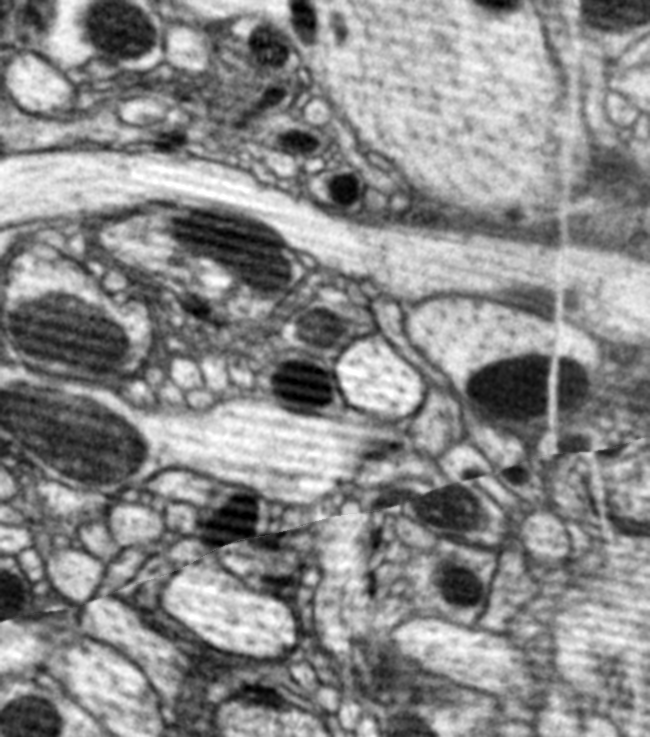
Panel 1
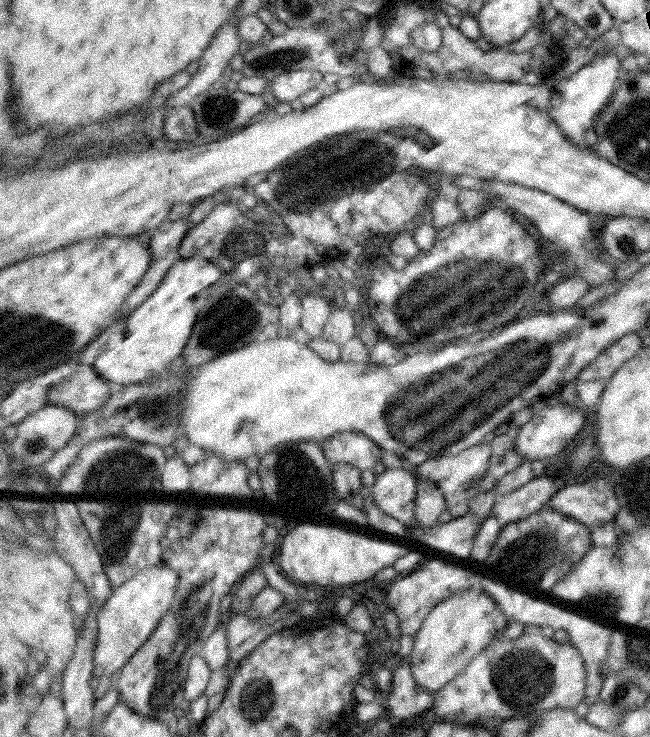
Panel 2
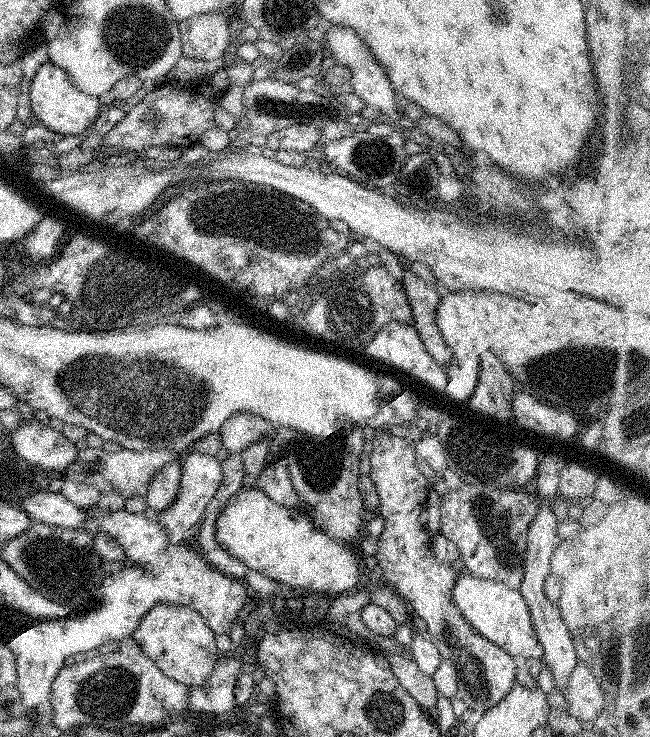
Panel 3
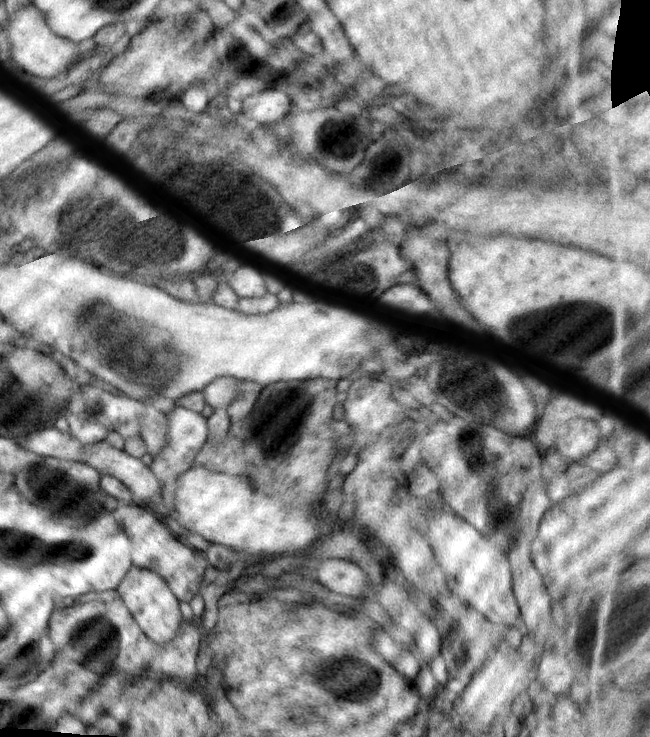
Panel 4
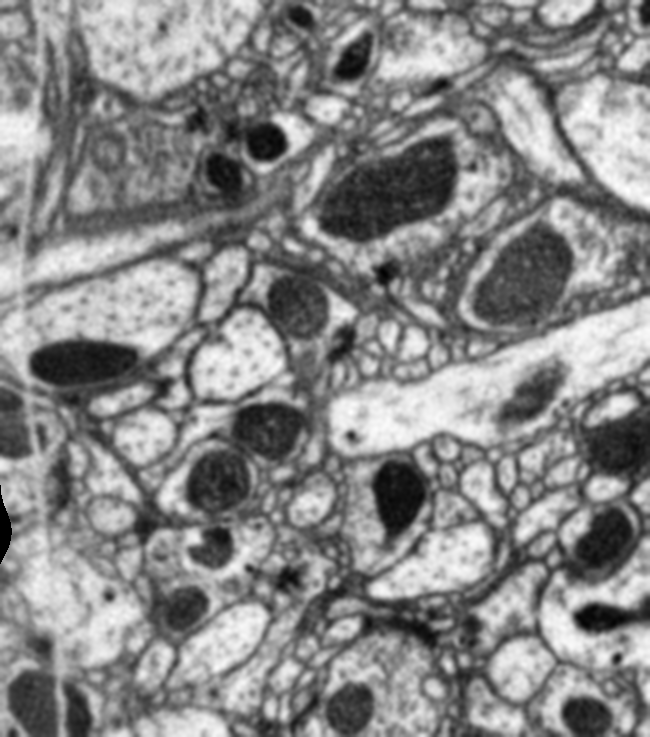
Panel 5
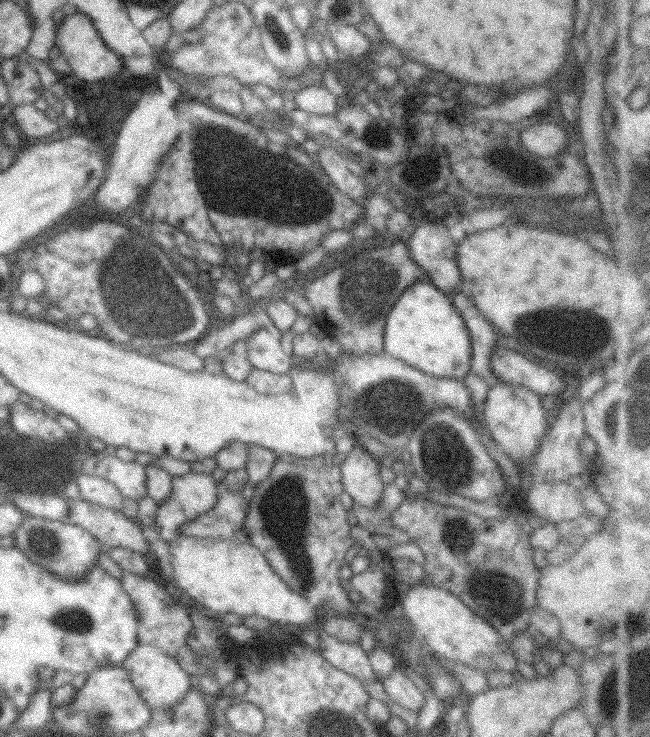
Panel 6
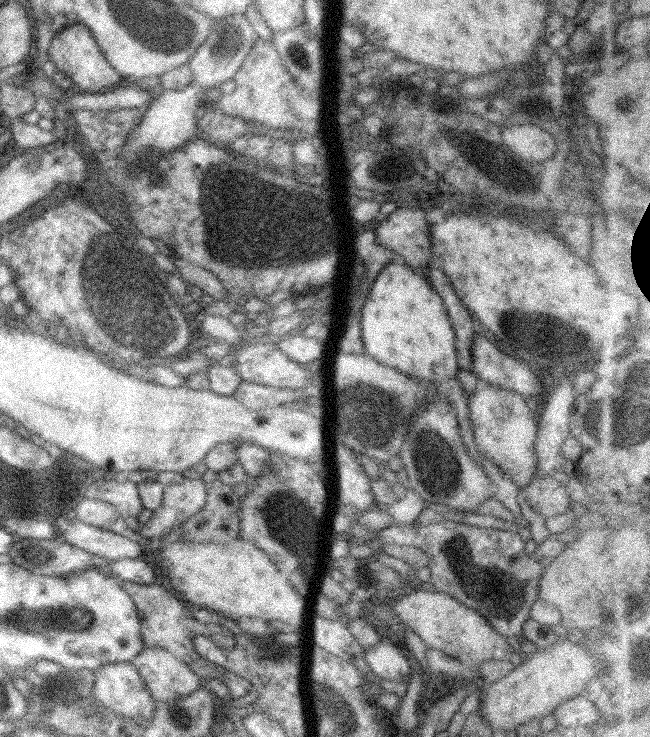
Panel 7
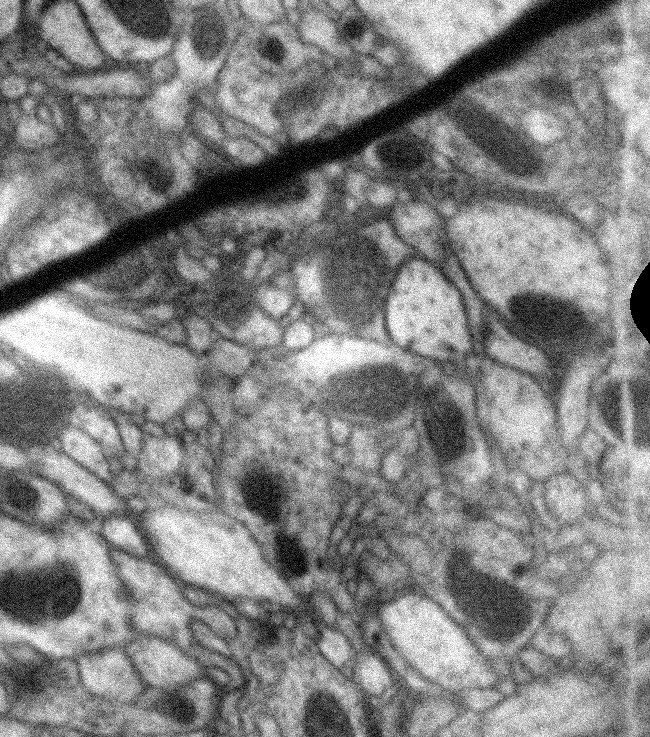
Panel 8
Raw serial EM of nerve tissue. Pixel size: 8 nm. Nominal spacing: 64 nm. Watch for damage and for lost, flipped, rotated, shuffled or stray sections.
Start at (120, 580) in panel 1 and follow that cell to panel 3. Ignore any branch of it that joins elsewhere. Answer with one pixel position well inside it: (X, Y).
(233, 473)

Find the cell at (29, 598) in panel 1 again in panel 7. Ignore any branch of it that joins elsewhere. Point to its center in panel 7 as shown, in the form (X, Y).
(48, 557)

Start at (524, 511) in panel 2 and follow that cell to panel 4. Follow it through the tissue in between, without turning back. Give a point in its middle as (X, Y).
(51, 444)

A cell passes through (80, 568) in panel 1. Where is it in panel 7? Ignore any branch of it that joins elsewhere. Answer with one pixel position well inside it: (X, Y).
(101, 543)

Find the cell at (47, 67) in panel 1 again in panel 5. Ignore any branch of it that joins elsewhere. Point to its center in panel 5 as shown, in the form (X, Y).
(573, 2)

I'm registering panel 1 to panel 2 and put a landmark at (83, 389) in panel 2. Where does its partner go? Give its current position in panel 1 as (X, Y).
(430, 423)

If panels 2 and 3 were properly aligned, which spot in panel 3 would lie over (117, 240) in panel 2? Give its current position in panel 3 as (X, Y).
(472, 299)

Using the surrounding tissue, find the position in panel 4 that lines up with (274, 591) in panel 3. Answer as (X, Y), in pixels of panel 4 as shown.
(228, 563)

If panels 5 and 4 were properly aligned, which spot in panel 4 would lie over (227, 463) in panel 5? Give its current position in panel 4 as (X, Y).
(457, 363)

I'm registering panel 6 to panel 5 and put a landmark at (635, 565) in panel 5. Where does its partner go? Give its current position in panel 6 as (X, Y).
(30, 579)

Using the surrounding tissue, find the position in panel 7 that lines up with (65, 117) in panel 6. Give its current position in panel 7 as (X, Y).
(60, 125)

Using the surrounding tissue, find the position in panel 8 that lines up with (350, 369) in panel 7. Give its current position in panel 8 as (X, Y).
(372, 353)

